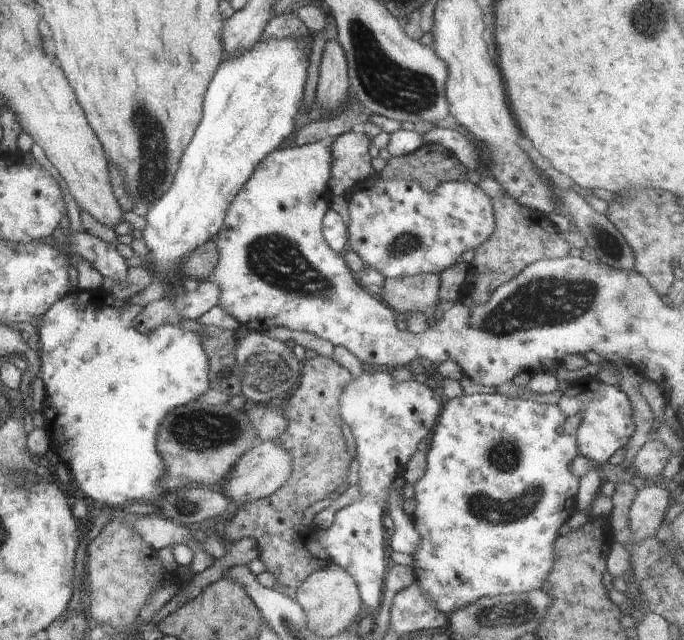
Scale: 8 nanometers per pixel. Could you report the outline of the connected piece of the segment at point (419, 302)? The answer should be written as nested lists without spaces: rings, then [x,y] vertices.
[[[436,273],[385,277],[379,296],[397,315],[418,311],[429,317],[441,309],[438,304],[439,280]]]

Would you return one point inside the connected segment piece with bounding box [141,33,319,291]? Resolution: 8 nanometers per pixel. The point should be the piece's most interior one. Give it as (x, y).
(250, 104)

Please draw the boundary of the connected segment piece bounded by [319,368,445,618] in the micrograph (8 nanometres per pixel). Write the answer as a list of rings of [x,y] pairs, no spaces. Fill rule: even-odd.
[[[391,368],[380,370],[363,372],[343,387],[339,411],[356,441],[360,462],[359,499],[336,511],[332,525],[319,532],[320,544],[332,562],[341,566],[355,580],[361,603],[366,610],[370,610],[365,617],[372,618],[381,605],[390,564],[386,558],[388,536],[383,525],[390,485],[402,475],[406,462],[416,452],[420,440],[432,434],[445,403],[444,398],[427,385],[416,380],[395,382]]]

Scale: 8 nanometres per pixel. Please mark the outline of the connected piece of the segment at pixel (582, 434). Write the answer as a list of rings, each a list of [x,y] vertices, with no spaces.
[[[596,376],[576,379],[570,384],[567,392],[558,399],[557,405],[565,417],[582,413],[582,421],[577,428],[578,452],[590,459],[592,464],[599,466],[604,464],[618,448],[625,448],[634,434],[630,401],[618,384],[605,384]]]

